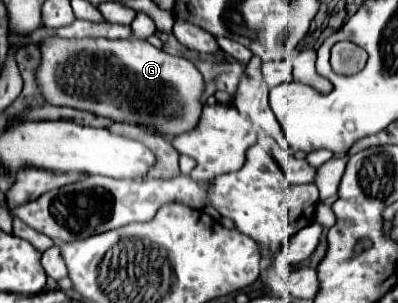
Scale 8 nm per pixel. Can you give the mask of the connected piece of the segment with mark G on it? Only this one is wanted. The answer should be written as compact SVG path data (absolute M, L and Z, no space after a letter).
M47 39L41 43L41 65L37 71L37 81L41 85L43 97L51 105L65 105L81 111L99 113L103 117L115 117L115 121L137 123L157 133L179 135L195 127L203 105L199 105L199 93L203 93L203 77L191 61L183 57L173 57L163 49L153 47L143 39L133 39L133 51L129 39L109 41L109 39Z

